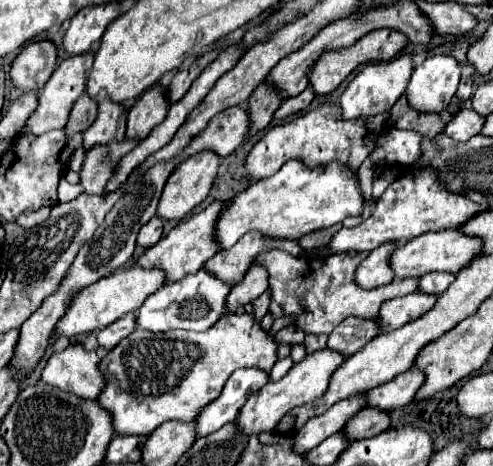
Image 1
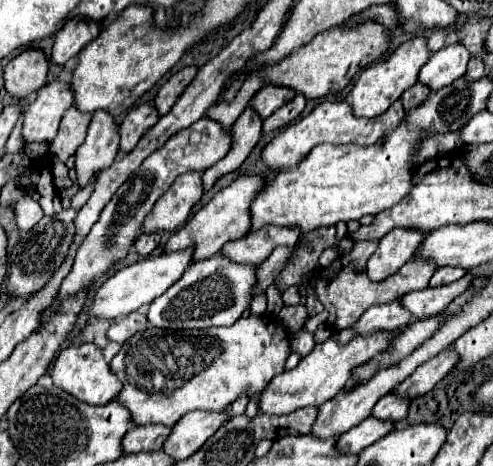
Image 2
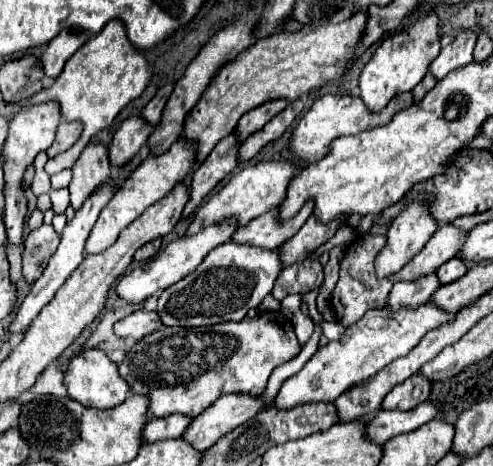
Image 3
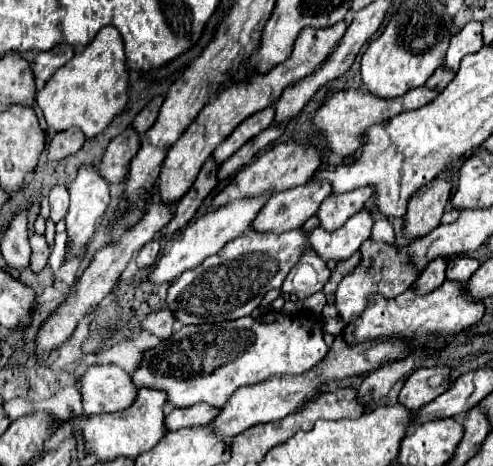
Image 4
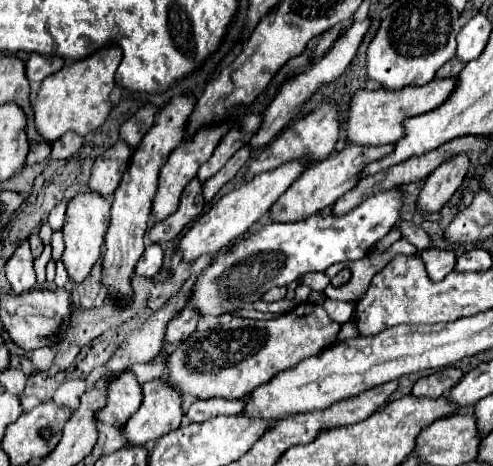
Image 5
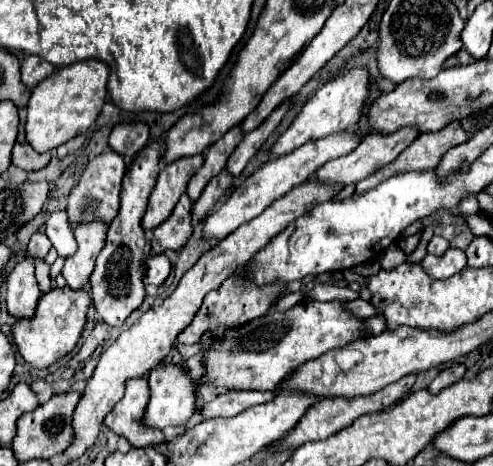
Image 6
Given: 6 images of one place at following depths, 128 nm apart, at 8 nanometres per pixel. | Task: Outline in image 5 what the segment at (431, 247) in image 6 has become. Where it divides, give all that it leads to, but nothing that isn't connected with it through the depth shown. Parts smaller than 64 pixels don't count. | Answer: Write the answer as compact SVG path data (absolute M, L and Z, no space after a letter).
M402 222L400 224L400 230L402 230L402 236L414 244L418 250L424 250L424 248L430 248L430 236L426 234L426 230L414 226L414 222Z

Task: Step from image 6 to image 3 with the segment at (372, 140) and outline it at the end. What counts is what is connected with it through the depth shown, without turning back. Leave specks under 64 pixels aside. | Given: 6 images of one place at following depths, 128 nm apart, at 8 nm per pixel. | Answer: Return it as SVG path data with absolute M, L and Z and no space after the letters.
M304 204L304 208L296 216L292 216L292 220L276 220L276 210L272 210L248 222L246 226L240 226L232 236L232 240L274 250L286 240L290 240L298 232L298 228L308 220L310 214L312 214L312 204Z

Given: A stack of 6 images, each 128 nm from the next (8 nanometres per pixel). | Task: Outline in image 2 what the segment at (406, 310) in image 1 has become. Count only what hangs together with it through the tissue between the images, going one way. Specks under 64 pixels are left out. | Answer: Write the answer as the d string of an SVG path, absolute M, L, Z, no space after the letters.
M466 274L464 278L460 278L448 286L440 286L440 288L428 286L418 292L408 292L404 296L402 304L406 310L410 310L410 314L414 318L436 316L436 314L444 312L456 296L462 296L464 290L468 290L472 286L472 280L474 280L474 274Z

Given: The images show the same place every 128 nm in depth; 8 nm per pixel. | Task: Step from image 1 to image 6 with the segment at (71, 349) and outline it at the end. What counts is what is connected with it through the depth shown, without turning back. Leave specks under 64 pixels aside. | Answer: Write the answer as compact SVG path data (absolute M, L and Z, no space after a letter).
M146 376L132 378L126 384L124 398L108 412L104 422L118 436L126 438L134 448L162 444L166 438L160 428L144 428L144 424L140 424L146 406L148 406L148 378Z

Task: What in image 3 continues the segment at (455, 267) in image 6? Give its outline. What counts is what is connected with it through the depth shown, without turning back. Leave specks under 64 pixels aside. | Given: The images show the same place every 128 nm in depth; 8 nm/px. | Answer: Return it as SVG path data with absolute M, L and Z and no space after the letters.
M436 272L422 276L420 280L414 282L396 282L392 292L390 292L390 300L388 306L390 308L400 308L400 306L420 306L428 300L428 296L432 296L432 292L436 292L436 288L440 286L440 280L436 280Z

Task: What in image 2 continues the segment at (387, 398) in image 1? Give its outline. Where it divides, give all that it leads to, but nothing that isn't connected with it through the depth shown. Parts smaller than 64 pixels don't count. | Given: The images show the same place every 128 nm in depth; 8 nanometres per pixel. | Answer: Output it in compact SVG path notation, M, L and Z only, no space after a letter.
M452 348L442 350L438 356L434 356L432 360L428 360L424 366L418 366L416 372L412 376L408 376L396 390L396 396L406 396L406 398L418 398L426 392L430 392L442 378L446 378L458 364L456 352L452 352Z

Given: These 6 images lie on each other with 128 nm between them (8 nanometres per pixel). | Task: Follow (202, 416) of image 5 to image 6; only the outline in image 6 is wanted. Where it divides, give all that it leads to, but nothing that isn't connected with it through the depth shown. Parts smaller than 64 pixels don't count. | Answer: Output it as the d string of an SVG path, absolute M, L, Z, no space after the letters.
M230 390L226 394L220 394L216 400L208 402L202 408L204 418L230 418L240 412L244 412L250 406L264 404L276 398L276 392L258 392L258 390Z

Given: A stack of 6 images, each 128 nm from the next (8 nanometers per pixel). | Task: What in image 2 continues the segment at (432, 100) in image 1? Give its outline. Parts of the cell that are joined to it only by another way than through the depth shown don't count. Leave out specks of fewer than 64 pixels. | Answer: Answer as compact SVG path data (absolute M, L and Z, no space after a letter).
M450 44L430 56L430 60L420 70L420 82L432 90L452 84L456 78L464 76L470 52L462 44Z

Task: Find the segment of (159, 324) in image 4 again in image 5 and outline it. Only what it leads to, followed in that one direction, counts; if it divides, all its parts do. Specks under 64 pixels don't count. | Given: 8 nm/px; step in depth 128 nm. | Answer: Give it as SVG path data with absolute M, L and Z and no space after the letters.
M186 306L176 318L170 320L168 330L166 330L166 342L170 344L178 344L182 340L186 340L192 332L196 332L196 324L202 316L196 312L196 308Z

